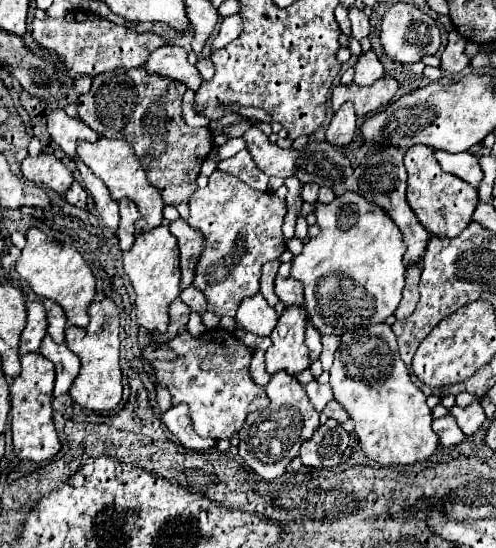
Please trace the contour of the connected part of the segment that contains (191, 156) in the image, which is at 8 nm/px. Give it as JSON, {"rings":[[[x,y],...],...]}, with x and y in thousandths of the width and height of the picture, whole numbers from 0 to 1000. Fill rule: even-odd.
{"rings":[[[288,124],[228,128],[216,135],[200,135],[200,142],[188,142],[183,164],[159,175],[155,182],[159,215],[179,234],[200,241],[204,248],[260,259],[284,303],[296,310],[304,339],[313,339],[325,350],[329,372],[345,376],[377,369],[377,361],[397,347],[393,325],[401,321],[401,307],[429,270],[429,252],[425,245],[417,245],[417,234],[385,234],[373,226],[365,212],[365,179],[373,164],[377,157],[369,157],[365,150],[337,150],[337,142],[296,142],[296,135],[288,135]]]}

